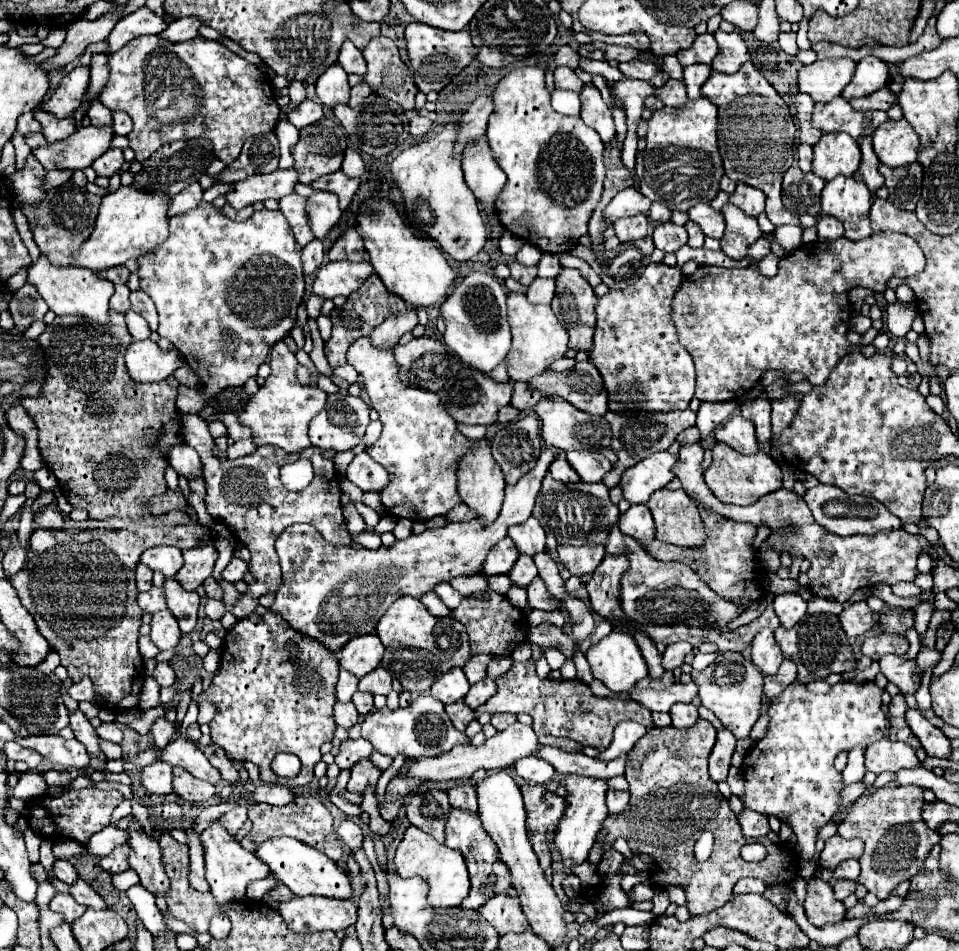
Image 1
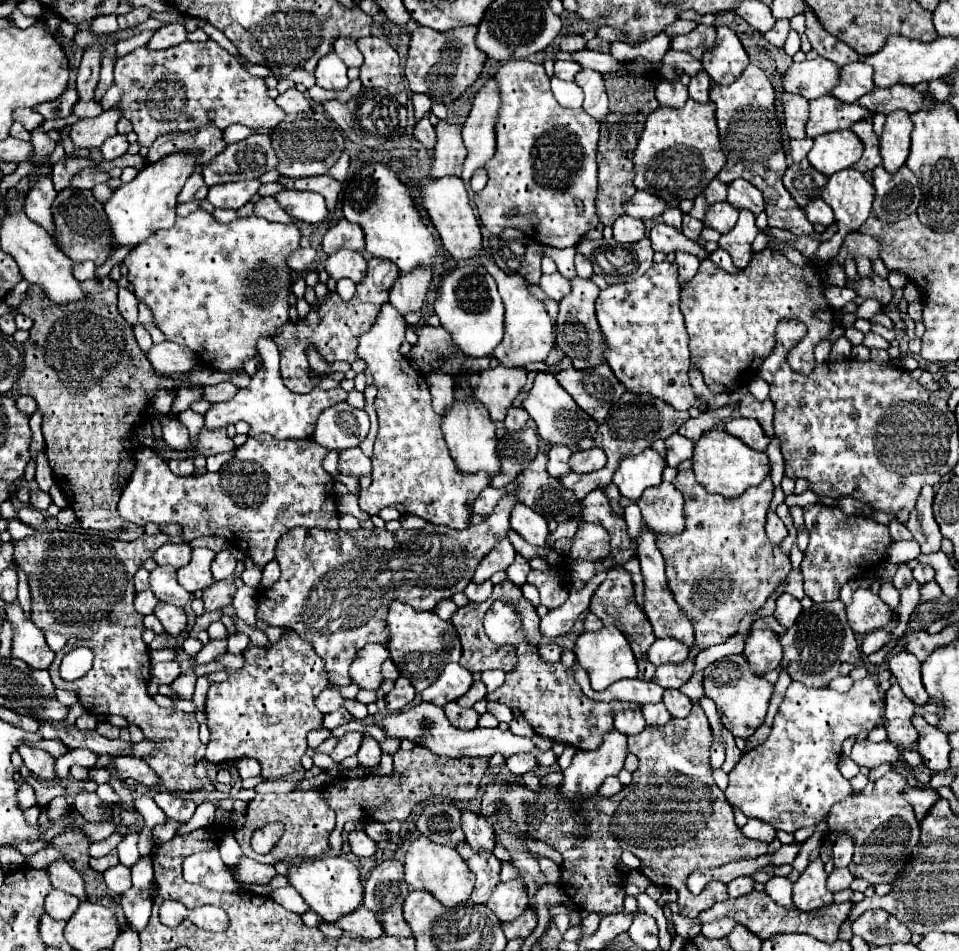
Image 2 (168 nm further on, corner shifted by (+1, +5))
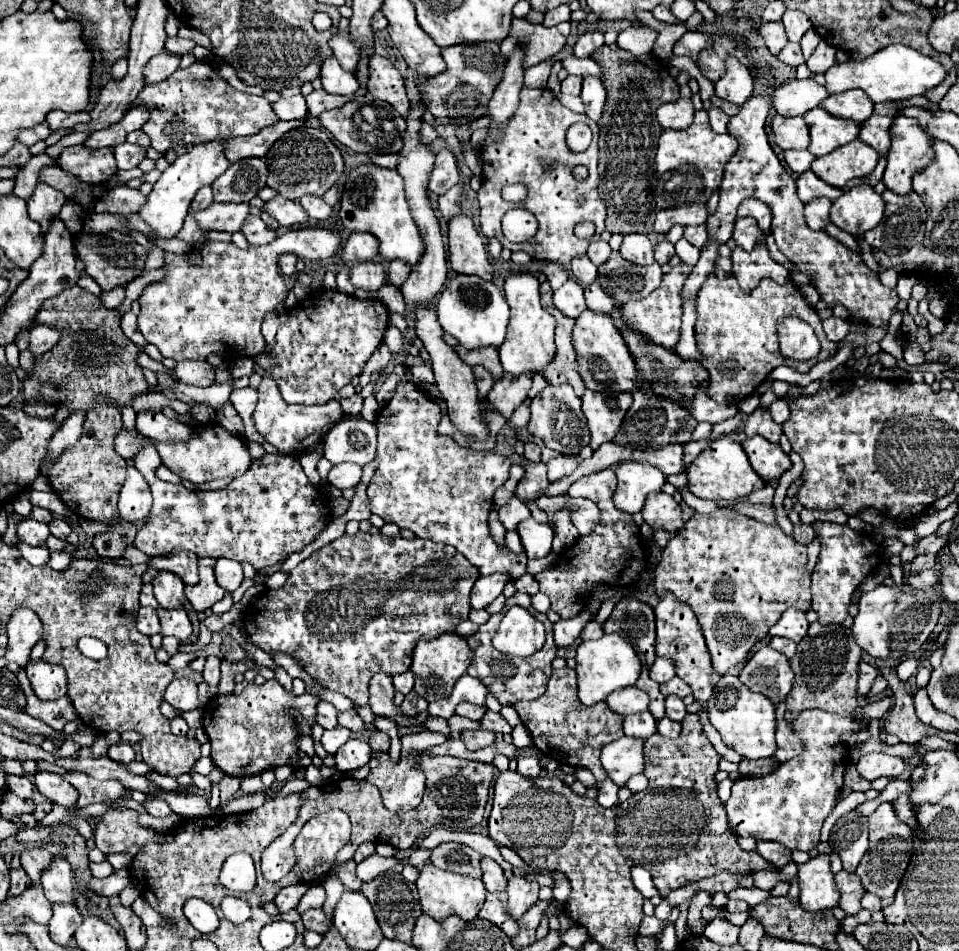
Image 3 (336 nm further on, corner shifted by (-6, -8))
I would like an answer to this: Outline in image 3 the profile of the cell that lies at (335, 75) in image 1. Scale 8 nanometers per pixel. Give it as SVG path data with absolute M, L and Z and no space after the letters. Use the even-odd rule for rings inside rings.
M328 58L324 60L322 64L322 72L320 72L320 80L322 80L322 86L328 94L346 94L346 96L352 96L360 86L354 78L354 74L342 70L342 66L338 64L338 60Z

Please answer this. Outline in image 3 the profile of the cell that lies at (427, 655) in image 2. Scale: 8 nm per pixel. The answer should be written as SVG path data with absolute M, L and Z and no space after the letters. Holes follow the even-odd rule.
M442 634L442 636L436 636L434 640L430 638L424 638L416 644L414 648L414 656L412 656L412 666L410 670L414 672L416 676L416 682L414 682L414 692L422 698L426 698L428 702L434 702L434 700L440 700L444 696L450 696L452 692L452 686L456 684L456 680L466 674L466 668L470 666L472 662L472 650L468 648L466 640L458 634Z

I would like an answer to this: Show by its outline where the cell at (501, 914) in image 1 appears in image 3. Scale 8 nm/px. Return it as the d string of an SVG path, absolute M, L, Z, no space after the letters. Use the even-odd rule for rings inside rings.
M512 876L508 880L508 914L518 920L520 916L524 916L536 902L538 902L538 884L536 882L528 882L526 878L520 876Z

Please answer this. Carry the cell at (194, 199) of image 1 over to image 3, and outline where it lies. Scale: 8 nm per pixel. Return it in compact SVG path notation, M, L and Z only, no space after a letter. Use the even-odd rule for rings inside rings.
M204 186L198 190L198 194L192 200L192 210L206 210L214 202L213 192L210 186Z

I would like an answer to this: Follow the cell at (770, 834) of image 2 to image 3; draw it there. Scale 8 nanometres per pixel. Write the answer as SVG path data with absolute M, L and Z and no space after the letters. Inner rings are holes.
M760 840L758 846L756 846L756 852L768 860L770 864L774 864L776 868L782 868L784 864L790 862L790 850L778 842L764 842Z

